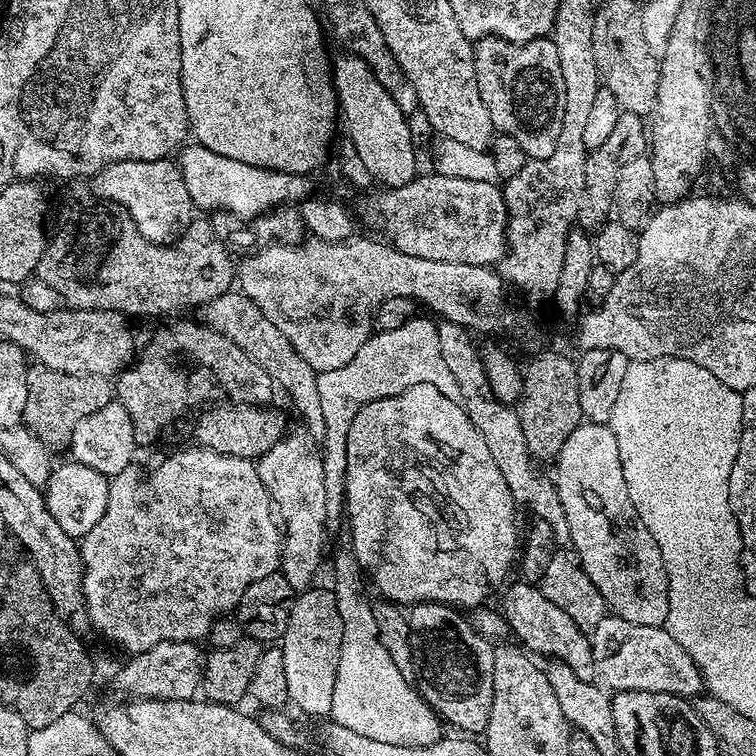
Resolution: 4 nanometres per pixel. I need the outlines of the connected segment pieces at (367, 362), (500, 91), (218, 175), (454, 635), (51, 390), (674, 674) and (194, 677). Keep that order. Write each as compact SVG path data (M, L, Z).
M411 318L404 325L389 332L380 332L380 344L365 342L358 354L339 370L317 372L318 402L322 404L322 474L326 482L326 518L329 525L341 523L346 512L346 481L348 479L348 431L352 417L363 404L381 400L387 396L402 394L410 386L438 386L442 394L451 400L460 400L460 391L442 358L442 346L438 346L438 330L433 321Z
M485 38L475 45L474 63L478 94L495 131L514 138L528 160L545 160L554 154L560 133L560 71L558 50L550 38L528 44L513 44L499 38Z
M188 143L179 149L181 152L178 169L192 199L193 209L205 208L208 212L216 212L221 208L224 212L241 216L245 222L251 222L265 212L273 211L277 206L294 202L290 200L301 199L300 191L303 190L304 184L297 173L275 172L272 168L250 166L234 158L222 158L220 154L214 154L198 143Z
M439 602L413 604L407 609L410 650L416 671L414 684L445 725L453 724L464 734L480 734L488 724L492 709L494 648L459 614L455 607Z
M33 363L26 374L26 402L22 413L23 427L29 428L49 449L57 450L71 445L74 426L82 418L102 410L102 406L113 403L114 388L109 377L79 376L50 370L44 364Z
M609 614L602 618L602 622L598 622L590 639L597 677L609 689L616 692L665 692L685 698L695 698L705 691L700 667L692 661L690 654L686 654L686 650L674 639L667 627L638 626L626 622L618 615Z
M179 640L178 642L162 642L158 646L150 646L150 650L142 650L127 657L128 664L124 664L116 672L116 688L121 692L121 697L131 698L133 700L190 700L201 691L201 676L204 672L205 653L200 653L199 643L191 640Z

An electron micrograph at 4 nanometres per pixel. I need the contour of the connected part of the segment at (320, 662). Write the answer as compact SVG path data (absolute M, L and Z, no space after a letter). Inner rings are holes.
M313 586L293 599L289 622L282 639L282 662L286 662L286 686L289 701L308 716L324 718L331 713L334 678L342 650L342 618L338 614L335 591Z

